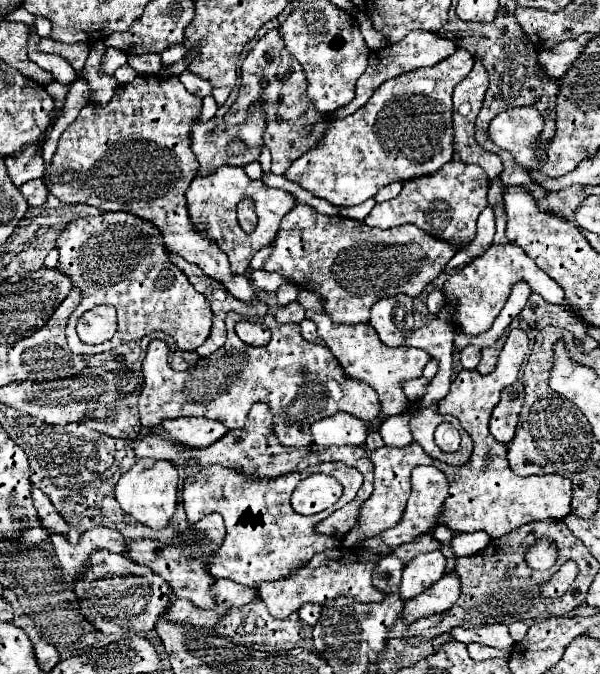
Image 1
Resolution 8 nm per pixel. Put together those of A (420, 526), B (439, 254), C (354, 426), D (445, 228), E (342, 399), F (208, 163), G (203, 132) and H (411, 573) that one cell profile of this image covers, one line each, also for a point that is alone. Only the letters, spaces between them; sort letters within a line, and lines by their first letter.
A
B
C
D
E
F G
H

